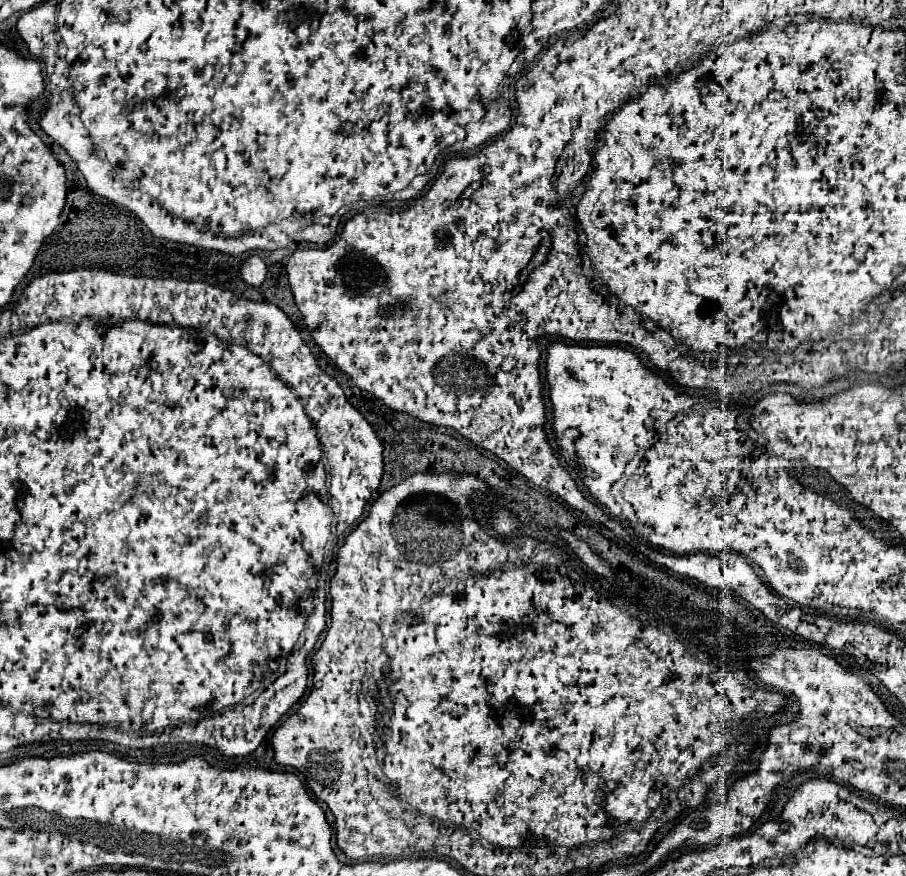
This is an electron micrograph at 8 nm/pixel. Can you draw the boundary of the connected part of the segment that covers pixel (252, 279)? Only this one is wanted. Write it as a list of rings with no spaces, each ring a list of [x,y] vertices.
[[[250,256],[240,268],[240,278],[250,286],[260,286],[266,278],[266,264],[262,262],[262,258]]]

